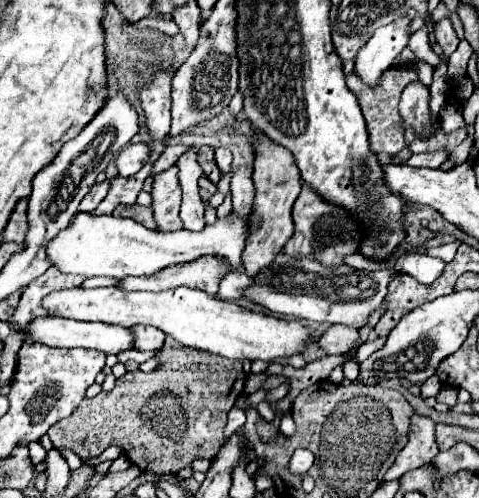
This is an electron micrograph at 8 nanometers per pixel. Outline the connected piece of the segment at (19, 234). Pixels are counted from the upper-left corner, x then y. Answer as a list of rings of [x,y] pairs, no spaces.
[[[21,199],[15,205],[15,209],[13,209],[13,213],[9,217],[7,227],[1,231],[3,241],[21,243],[25,239],[25,233],[27,233],[27,215],[25,215],[25,211],[27,211],[27,199]]]

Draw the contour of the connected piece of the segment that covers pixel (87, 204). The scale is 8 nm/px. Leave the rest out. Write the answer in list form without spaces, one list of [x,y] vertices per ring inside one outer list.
[[[105,179],[105,181],[101,181],[101,183],[95,183],[95,185],[91,187],[91,191],[85,195],[85,199],[81,201],[79,211],[93,211],[93,209],[105,199],[105,193],[109,191],[109,181],[111,181],[111,179]]]

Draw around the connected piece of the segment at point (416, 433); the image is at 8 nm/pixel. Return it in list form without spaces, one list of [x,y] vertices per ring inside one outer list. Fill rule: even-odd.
[[[413,415],[411,431],[409,431],[409,443],[401,449],[391,469],[385,473],[385,481],[399,479],[403,473],[417,469],[421,465],[429,465],[433,457],[437,457],[439,447],[435,441],[435,423],[427,417]]]

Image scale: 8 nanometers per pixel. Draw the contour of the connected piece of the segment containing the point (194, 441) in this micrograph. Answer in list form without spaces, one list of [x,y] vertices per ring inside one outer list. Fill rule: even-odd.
[[[165,337],[165,345],[161,351],[155,353],[155,359],[159,361],[159,367],[155,371],[143,373],[133,371],[125,373],[117,379],[113,391],[105,393],[101,391],[95,399],[83,399],[77,411],[73,411],[71,417],[57,421],[53,429],[49,429],[49,437],[55,445],[55,449],[71,449],[77,453],[83,461],[99,457],[107,447],[117,445],[123,449],[125,457],[135,463],[141,471],[157,473],[157,475],[177,475],[181,469],[187,469],[197,459],[213,459],[223,445],[223,431],[227,425],[227,413],[239,399],[245,387],[245,373],[243,373],[243,361],[225,359],[221,355],[183,347],[171,337]],[[147,467],[177,467],[173,469],[147,469]]]

